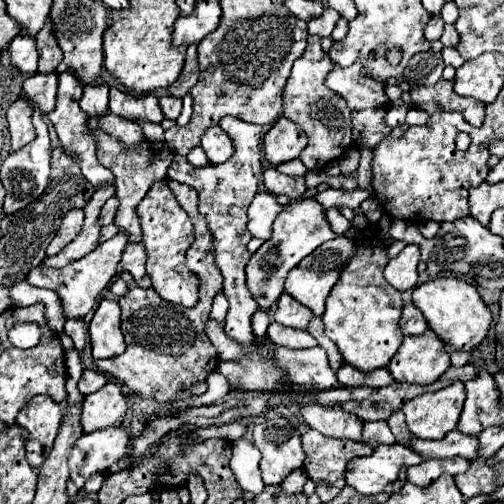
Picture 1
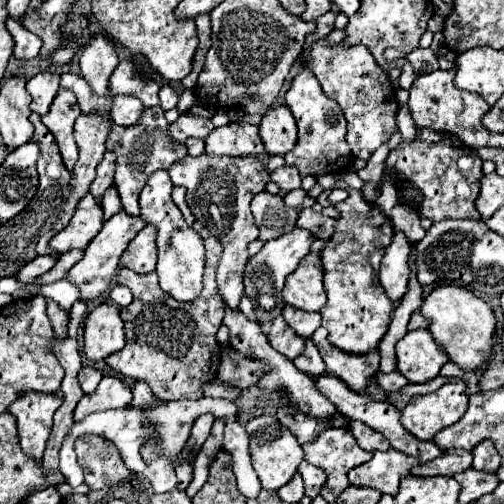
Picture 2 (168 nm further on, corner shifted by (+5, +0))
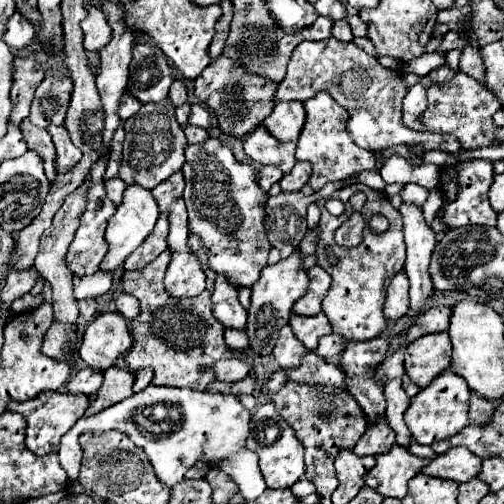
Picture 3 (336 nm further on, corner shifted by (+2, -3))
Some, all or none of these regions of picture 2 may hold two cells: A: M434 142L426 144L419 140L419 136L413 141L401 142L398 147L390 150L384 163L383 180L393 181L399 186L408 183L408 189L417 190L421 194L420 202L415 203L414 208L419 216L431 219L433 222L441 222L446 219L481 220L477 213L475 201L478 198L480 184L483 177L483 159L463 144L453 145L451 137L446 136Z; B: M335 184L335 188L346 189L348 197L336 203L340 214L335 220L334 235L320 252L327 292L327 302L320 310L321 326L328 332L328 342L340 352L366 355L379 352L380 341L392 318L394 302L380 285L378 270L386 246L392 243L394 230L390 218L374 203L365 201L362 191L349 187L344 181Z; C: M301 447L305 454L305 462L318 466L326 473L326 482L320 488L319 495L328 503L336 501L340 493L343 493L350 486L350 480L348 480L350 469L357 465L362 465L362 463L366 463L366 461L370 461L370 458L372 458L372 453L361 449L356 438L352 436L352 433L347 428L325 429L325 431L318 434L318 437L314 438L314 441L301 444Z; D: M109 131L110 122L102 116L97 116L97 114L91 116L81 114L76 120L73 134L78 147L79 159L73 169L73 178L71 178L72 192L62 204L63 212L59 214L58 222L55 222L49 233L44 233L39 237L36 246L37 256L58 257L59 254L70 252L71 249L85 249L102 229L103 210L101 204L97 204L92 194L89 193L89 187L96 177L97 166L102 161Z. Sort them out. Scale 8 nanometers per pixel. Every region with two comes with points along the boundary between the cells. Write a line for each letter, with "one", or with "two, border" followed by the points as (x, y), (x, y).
A: one
B: one
C: one
D: two, border (88, 193), (77, 203), (65, 226), (48, 242), (48, 246), (59, 253)

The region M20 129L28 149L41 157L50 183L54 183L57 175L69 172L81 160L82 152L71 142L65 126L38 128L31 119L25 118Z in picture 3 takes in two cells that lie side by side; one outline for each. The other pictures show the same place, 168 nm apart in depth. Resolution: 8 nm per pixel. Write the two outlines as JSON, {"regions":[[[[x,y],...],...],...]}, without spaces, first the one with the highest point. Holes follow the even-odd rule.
{"regions":[[[[25,118],[20,124],[21,133],[29,150],[37,152],[44,165],[44,172],[50,183],[54,183],[58,172],[55,171],[56,148],[49,131],[32,124],[31,119]]],[[[49,125],[47,130],[56,148],[55,171],[58,175],[67,173],[81,160],[82,152],[71,142],[65,126]]]]}

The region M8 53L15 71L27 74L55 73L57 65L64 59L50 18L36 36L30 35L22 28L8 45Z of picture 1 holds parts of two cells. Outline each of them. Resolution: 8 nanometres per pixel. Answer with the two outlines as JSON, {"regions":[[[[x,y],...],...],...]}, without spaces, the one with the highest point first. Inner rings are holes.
{"regions":[[[[50,18],[46,20],[45,26],[37,33],[35,40],[39,52],[38,72],[55,73],[57,65],[63,62],[64,55],[55,37]]],[[[24,28],[8,45],[8,53],[15,71],[27,74],[38,72],[39,52],[35,36],[30,35]]]]}

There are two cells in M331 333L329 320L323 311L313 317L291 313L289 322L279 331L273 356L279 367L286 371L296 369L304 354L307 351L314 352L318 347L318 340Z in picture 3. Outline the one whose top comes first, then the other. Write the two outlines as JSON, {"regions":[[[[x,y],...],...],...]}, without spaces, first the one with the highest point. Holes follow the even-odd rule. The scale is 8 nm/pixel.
{"regions":[[[[323,311],[313,317],[291,313],[288,324],[291,326],[292,332],[297,337],[297,340],[310,352],[316,350],[318,340],[322,336],[328,336],[332,333],[329,320]]],[[[287,323],[287,325],[283,326],[279,331],[277,343],[275,347],[273,347],[272,353],[279,367],[288,371],[299,367],[307,351],[307,348],[297,340],[297,337],[295,337],[295,334],[292,332],[291,326]]]]}

